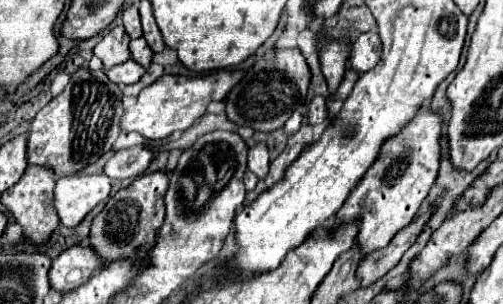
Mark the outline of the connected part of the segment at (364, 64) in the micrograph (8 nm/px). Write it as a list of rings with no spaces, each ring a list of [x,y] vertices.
[[[376,30],[360,34],[350,46],[352,70],[358,72],[358,74],[368,72],[370,68],[374,68],[378,64],[380,52],[382,52],[382,44],[380,44],[380,36],[378,36]]]

